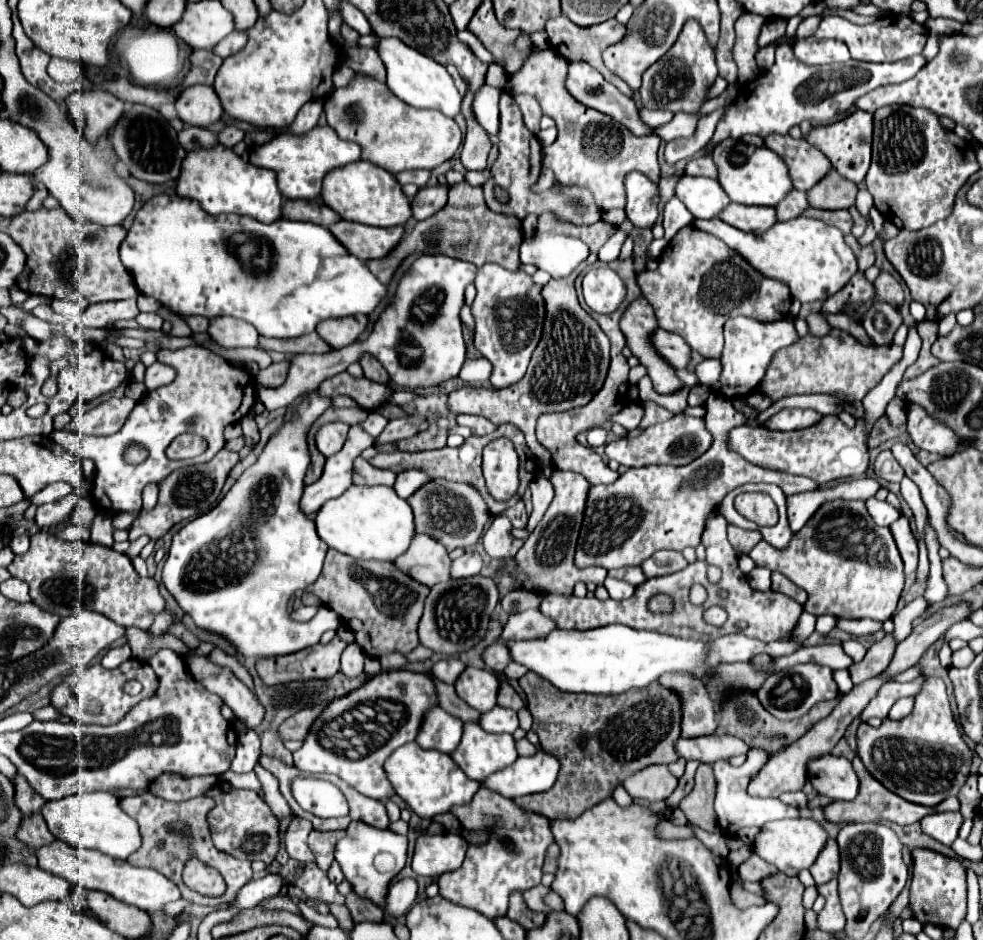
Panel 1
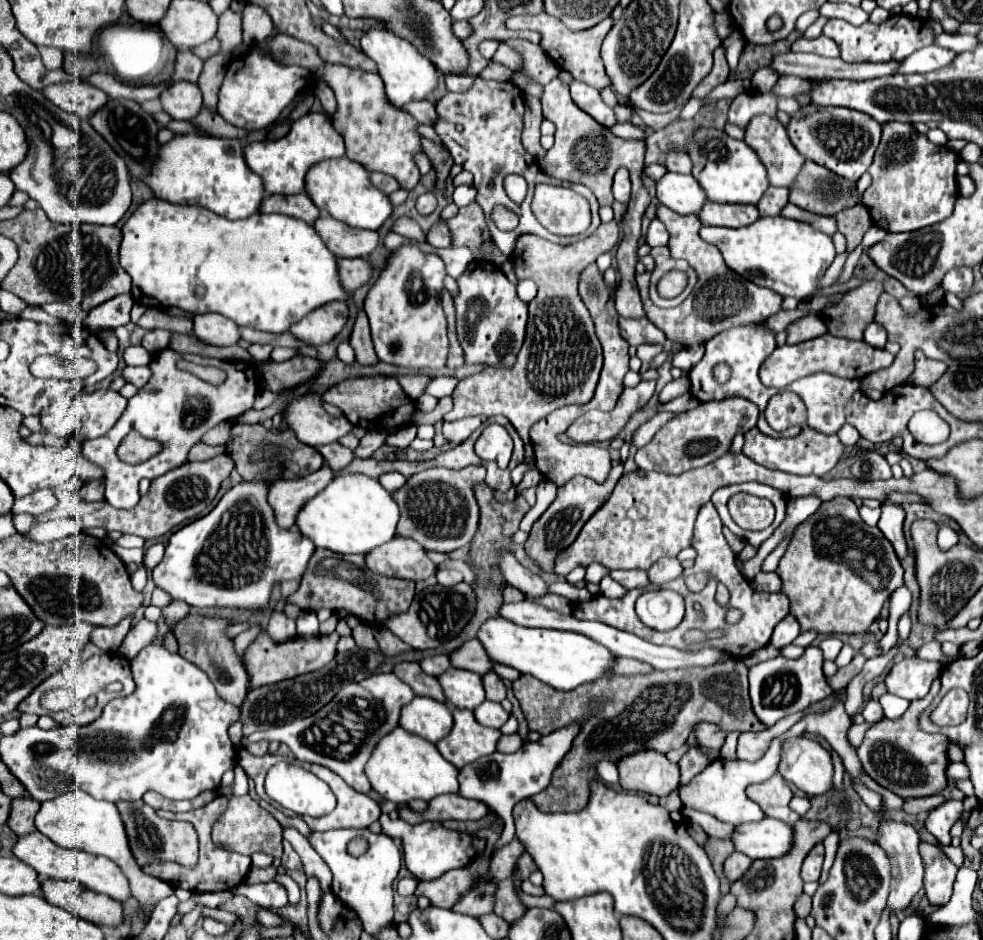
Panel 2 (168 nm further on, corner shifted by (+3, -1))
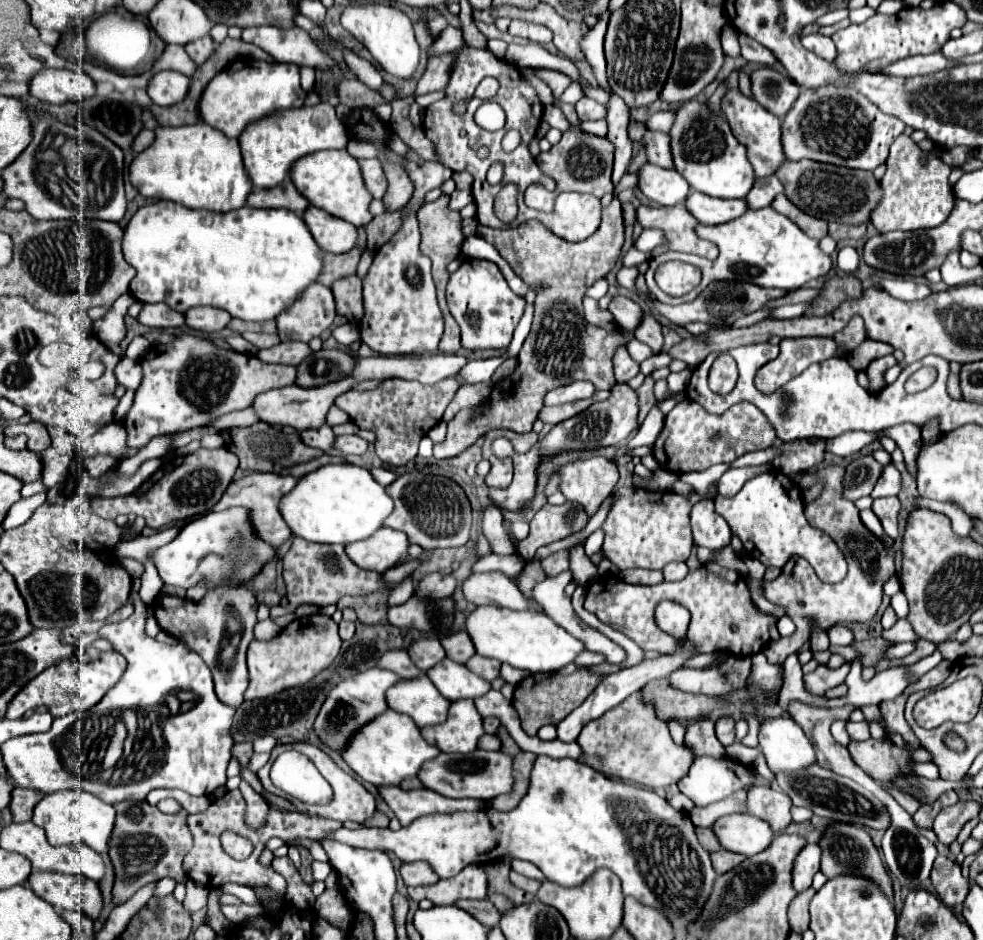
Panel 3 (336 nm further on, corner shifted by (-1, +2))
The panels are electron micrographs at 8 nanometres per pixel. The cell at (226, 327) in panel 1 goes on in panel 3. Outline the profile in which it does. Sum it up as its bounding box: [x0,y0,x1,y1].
[185,306,231,332]

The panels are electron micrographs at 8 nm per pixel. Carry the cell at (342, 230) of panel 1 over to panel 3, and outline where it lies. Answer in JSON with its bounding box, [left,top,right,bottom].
[301,206,357,254]

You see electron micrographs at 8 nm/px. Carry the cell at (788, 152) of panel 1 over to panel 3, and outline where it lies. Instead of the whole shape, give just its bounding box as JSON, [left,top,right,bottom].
[721,88,785,178]

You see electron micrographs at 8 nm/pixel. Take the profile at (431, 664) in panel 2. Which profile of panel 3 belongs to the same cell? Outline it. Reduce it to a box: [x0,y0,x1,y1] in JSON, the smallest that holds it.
[407,638,445,672]

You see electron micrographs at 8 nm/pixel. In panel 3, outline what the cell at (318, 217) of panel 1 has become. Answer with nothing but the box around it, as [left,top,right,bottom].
[247,180,309,216]

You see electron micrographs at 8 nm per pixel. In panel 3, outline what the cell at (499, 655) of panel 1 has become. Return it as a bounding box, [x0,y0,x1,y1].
[441,630,475,664]

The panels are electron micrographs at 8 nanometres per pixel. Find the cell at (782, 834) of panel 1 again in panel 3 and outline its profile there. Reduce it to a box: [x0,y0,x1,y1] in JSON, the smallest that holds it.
[713,814,773,856]

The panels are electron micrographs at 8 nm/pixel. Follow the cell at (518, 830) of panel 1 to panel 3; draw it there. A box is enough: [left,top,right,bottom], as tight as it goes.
[379,786,483,826]

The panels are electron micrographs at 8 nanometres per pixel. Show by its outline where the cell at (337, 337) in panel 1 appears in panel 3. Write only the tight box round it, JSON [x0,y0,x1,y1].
[277,282,335,342]

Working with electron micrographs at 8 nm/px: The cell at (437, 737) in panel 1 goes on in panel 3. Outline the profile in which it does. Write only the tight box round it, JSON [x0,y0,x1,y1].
[385,676,451,728]

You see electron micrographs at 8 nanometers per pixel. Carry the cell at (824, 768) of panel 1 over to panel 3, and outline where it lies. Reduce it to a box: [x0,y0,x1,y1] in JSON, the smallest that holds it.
[759,716,815,772]

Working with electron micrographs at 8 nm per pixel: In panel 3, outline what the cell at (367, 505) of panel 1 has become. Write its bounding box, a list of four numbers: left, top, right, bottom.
[279,462,391,544]

